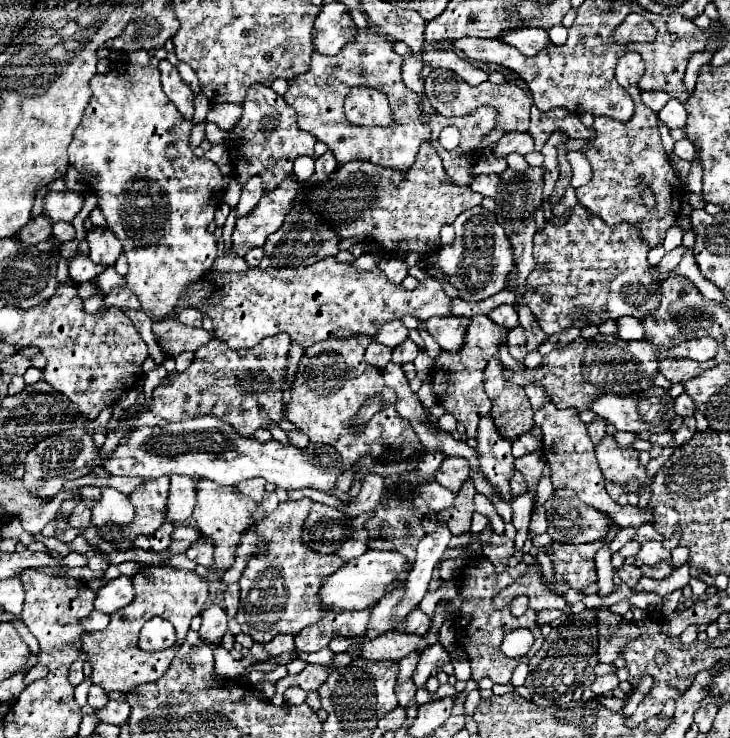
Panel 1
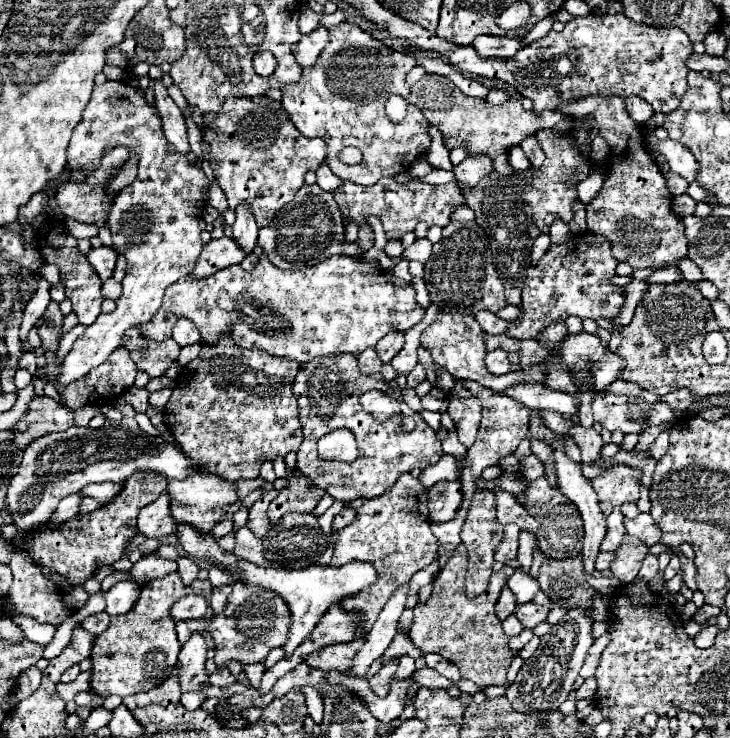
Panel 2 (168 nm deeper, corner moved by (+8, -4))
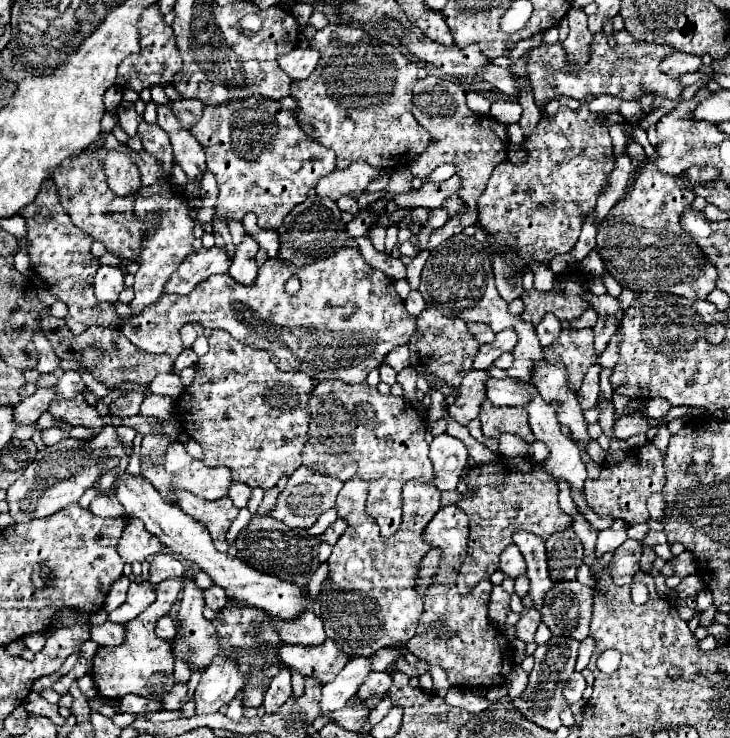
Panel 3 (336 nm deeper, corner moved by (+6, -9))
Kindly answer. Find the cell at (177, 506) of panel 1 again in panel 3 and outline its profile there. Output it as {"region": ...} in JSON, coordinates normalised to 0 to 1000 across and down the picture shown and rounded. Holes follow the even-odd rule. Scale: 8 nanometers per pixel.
{"region":[[[178,702],[173,710],[173,718],[162,734],[162,753],[173,762],[197,762],[203,756],[208,756],[211,751],[216,751],[222,745],[222,734],[216,734],[216,729],[211,729],[197,713],[195,707],[189,707],[189,702]]]}

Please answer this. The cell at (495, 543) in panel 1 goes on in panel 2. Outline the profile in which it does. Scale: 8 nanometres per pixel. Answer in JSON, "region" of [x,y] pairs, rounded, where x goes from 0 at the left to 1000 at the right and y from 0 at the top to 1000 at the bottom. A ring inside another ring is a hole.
{"region":[[[652,665],[647,673],[647,684],[633,717],[633,736],[641,744],[644,763],[641,763],[641,776],[638,776],[638,804],[644,809],[658,806],[668,798],[668,787],[674,779],[674,766],[677,766],[677,744],[688,733],[690,720],[685,717],[685,709],[679,706],[679,676],[674,665]]]}

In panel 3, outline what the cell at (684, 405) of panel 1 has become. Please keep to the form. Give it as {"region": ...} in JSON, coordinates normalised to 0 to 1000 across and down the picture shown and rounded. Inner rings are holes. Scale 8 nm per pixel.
{"region":[[[852,564],[847,572],[841,572],[841,593],[860,596],[868,588],[885,588],[888,585],[888,569],[882,564]]]}

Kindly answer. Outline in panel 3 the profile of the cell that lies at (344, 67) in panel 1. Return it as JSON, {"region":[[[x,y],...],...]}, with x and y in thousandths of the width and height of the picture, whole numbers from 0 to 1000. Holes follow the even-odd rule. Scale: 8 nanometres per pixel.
{"region":[[[449,33],[436,41],[425,51],[425,62],[438,70],[436,89],[422,108],[400,114],[400,133],[408,138],[405,160],[411,160],[419,182],[460,206],[460,228],[477,228],[488,217],[504,220],[518,230],[564,222],[589,192],[589,182],[584,182],[564,154],[564,119],[573,108],[573,89],[542,62],[507,49],[501,41],[468,33]]]}

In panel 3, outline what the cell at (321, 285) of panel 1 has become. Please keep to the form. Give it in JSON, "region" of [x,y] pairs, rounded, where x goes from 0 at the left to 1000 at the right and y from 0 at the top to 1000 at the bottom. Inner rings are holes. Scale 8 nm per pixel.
{"region":[[[468,336],[452,350],[427,355],[427,360],[414,360],[414,366],[403,366],[403,360],[386,360],[381,350],[367,350],[356,360],[351,385],[345,388],[326,385],[312,371],[299,371],[271,385],[255,401],[222,398],[211,415],[195,420],[195,425],[186,425],[178,431],[178,436],[170,436],[167,453],[184,469],[205,480],[230,480],[236,488],[241,488],[247,480],[247,444],[258,436],[271,436],[290,447],[304,444],[340,469],[362,472],[386,504],[416,504],[430,515],[468,515],[474,520],[499,518],[504,504],[521,496],[529,480],[542,469],[559,466],[570,447],[570,431],[556,423],[553,408],[542,397],[532,374],[504,359],[488,336]],[[397,374],[408,374],[414,382],[411,396],[403,401],[392,398],[389,393],[389,385]]]}

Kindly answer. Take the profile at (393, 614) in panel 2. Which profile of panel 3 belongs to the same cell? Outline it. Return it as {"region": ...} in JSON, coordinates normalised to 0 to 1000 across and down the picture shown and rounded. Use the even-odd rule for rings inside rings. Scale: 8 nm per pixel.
{"region":[[[482,892],[463,913],[463,919],[458,919],[458,924],[449,924],[441,932],[441,946],[438,946],[441,970],[468,959],[490,938],[493,927],[507,913],[507,897],[510,892]]]}

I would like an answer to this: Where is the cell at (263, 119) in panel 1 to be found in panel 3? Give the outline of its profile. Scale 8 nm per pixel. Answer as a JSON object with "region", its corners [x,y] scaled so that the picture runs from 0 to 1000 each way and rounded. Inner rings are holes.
{"region":[[[364,136],[364,141],[353,138],[312,138],[304,144],[279,144],[279,154],[274,165],[260,176],[263,184],[277,195],[282,206],[285,230],[296,238],[301,266],[296,276],[293,295],[299,298],[332,298],[340,287],[348,287],[353,295],[353,306],[362,312],[381,309],[386,295],[408,276],[419,274],[422,260],[436,249],[436,244],[452,236],[460,228],[460,209],[441,195],[425,190],[411,173],[408,163],[397,149],[389,149],[384,138]]]}

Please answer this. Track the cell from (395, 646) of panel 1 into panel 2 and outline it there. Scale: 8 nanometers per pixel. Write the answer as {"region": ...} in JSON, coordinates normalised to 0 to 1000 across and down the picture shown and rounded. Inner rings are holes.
{"region":[[[496,866],[471,871],[471,874],[452,874],[444,877],[436,885],[427,885],[422,890],[416,890],[416,896],[430,904],[430,907],[441,907],[441,909],[477,909],[482,907],[482,890],[493,882]]]}

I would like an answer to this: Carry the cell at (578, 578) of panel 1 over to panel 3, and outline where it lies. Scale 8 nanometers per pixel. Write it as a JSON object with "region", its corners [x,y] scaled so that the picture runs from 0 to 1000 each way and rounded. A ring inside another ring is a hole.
{"region":[[[789,786],[786,789],[759,789],[742,821],[742,843],[753,851],[756,862],[781,862],[797,870],[805,862],[808,840],[811,840],[811,797]]]}

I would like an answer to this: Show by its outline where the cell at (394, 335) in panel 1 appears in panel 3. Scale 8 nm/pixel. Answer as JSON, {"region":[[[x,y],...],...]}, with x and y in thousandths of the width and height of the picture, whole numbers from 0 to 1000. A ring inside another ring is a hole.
{"region":[[[545,469],[540,472],[529,485],[526,485],[529,493],[534,493],[542,504],[548,504],[551,499],[562,496],[562,472],[559,469]]]}

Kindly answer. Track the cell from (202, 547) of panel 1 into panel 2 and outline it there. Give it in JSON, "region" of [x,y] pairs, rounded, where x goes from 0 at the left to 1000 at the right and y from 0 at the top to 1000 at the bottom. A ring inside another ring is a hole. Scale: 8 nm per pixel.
{"region":[[[247,755],[244,757],[244,776],[247,776],[252,793],[260,793],[263,785],[268,785],[271,774],[274,774],[274,768],[263,755]]]}

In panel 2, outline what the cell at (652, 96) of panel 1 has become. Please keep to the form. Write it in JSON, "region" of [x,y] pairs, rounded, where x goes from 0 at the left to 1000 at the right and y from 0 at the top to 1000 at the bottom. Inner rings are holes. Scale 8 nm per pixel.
{"region":[[[858,131],[855,137],[858,137],[858,148],[860,148],[863,159],[866,159],[868,164],[874,164],[877,169],[882,169],[882,167],[896,156],[893,142],[888,142],[888,140],[885,140],[882,134],[877,134],[877,131]]]}

